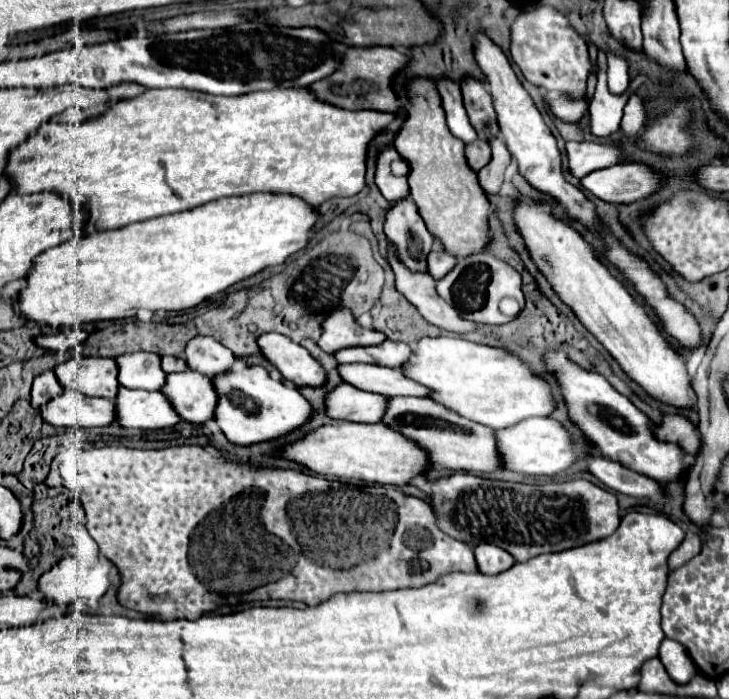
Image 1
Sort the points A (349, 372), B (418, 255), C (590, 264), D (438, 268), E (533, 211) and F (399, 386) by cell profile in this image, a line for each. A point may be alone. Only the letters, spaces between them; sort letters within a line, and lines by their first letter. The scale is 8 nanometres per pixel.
A F
B
C E
D

